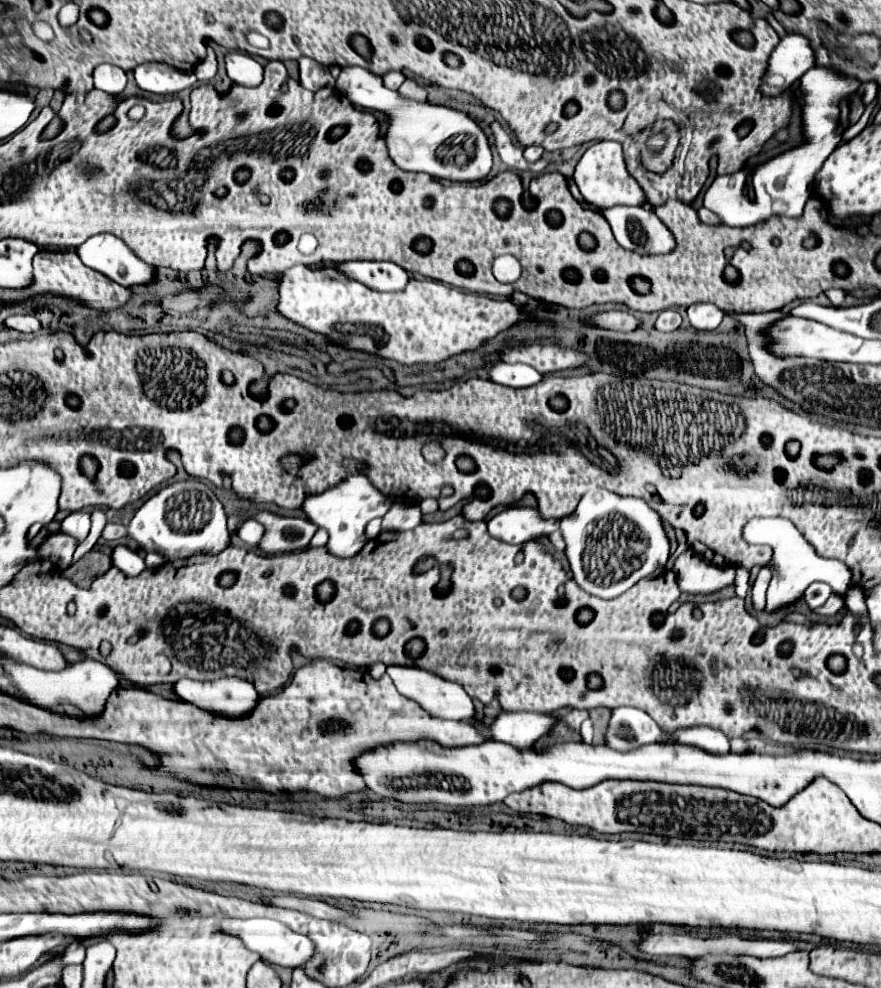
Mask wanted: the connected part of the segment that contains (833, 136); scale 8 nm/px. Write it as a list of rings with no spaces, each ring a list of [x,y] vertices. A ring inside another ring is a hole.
[[[815,67],[809,69],[799,79],[801,91],[801,119],[803,119],[803,145],[797,145],[781,155],[775,155],[769,161],[757,163],[753,167],[743,167],[737,173],[719,175],[705,193],[705,207],[721,217],[725,225],[759,225],[769,221],[775,215],[801,217],[807,199],[811,197],[813,175],[819,171],[823,161],[839,147],[843,141],[845,127],[839,125],[839,103],[841,99],[855,93],[859,83],[849,77],[843,77],[831,69]],[[743,185],[751,187],[747,199],[743,199]]]

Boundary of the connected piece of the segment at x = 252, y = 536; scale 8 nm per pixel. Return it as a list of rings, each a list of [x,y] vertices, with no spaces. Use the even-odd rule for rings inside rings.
[[[253,519],[245,521],[245,523],[241,525],[241,529],[237,531],[237,535],[239,535],[239,539],[241,539],[243,543],[255,547],[255,545],[259,543],[259,539],[261,539],[261,535],[259,535],[259,523],[253,521]]]

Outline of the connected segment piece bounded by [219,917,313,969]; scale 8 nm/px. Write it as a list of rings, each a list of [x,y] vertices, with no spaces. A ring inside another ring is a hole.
[[[227,917],[227,919],[221,919],[219,929],[223,933],[229,933],[229,935],[235,935],[237,939],[241,939],[247,949],[259,953],[261,959],[271,965],[295,969],[313,955],[313,943],[309,941],[309,937],[291,931],[287,925],[273,921],[273,919],[229,919]]]

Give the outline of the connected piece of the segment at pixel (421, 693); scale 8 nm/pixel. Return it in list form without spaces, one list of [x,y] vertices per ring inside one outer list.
[[[389,665],[387,675],[393,679],[393,683],[401,695],[417,701],[431,715],[447,719],[449,713],[452,713],[453,720],[468,720],[475,715],[475,707],[471,697],[465,693],[465,689],[461,685],[457,685],[453,681],[445,681],[443,677],[429,673],[425,669],[415,669],[415,667],[405,667],[405,665]]]

